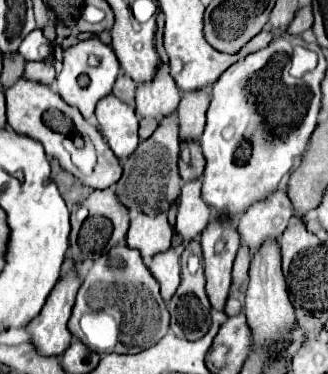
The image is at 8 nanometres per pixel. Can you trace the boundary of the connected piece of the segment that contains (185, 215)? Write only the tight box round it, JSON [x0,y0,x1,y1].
[175,178,211,242]

